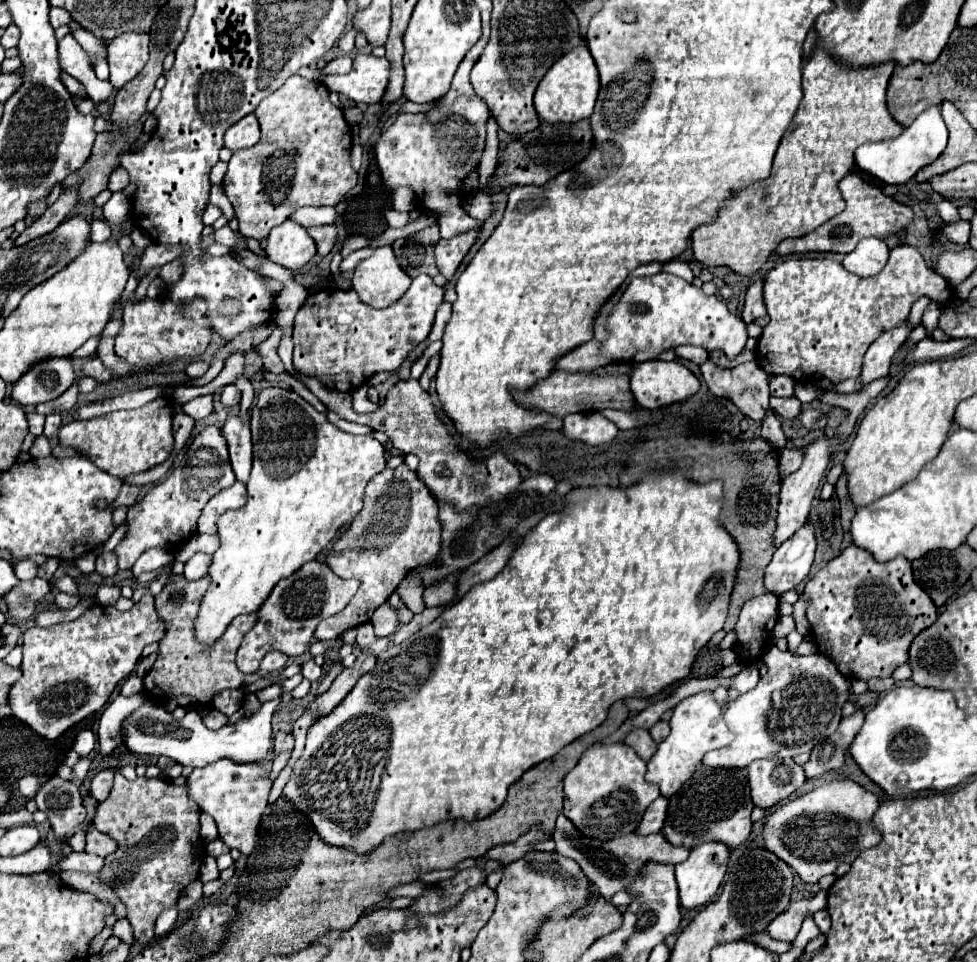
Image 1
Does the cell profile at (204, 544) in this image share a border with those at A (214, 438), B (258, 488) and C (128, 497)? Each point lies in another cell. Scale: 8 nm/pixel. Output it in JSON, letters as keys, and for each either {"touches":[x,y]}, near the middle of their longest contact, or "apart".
{"A":{"touches":[184,543]},"B":{"touches":[217,544]},"C":"apart"}

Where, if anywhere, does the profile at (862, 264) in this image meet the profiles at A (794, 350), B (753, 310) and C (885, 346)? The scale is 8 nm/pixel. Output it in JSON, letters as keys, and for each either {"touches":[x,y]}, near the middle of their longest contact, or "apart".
{"A":{"touches":[868,276]},"B":"apart","C":"apart"}

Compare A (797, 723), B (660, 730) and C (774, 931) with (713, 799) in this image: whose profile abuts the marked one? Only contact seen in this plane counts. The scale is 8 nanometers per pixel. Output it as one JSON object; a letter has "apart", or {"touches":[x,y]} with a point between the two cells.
{"A":{"touches":[723,767]},"B":"apart","C":"apart"}

